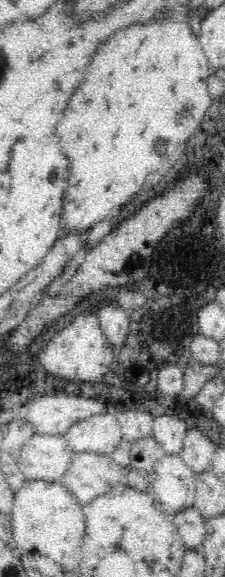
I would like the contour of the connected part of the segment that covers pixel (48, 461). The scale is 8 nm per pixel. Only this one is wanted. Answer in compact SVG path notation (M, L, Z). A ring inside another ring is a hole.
M39 436L37 442L29 442L21 454L18 464L27 478L37 478L47 482L65 476L65 468L71 462L71 450L61 436Z

